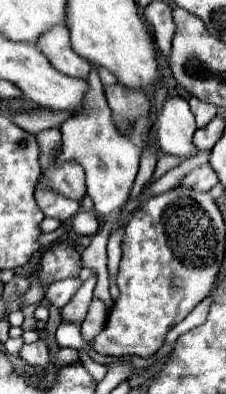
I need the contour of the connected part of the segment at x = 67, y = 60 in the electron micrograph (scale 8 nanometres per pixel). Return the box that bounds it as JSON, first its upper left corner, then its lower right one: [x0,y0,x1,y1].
[35,26,91,78]

